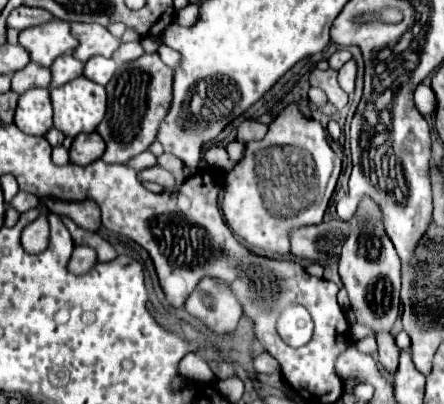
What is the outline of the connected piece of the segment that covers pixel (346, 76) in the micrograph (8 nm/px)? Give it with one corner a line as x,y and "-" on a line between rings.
350,60
338,70
338,82
340,82
342,90
352,94
354,92
354,80
356,80
356,62

